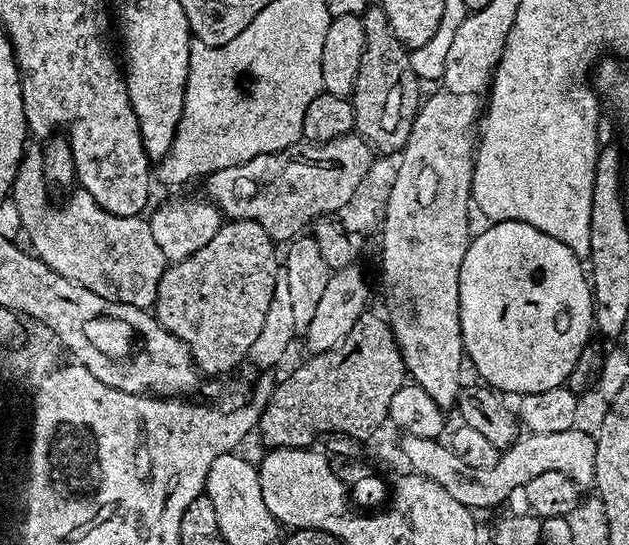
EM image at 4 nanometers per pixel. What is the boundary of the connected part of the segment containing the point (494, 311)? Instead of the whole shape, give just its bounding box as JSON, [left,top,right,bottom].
[459,221,595,395]

